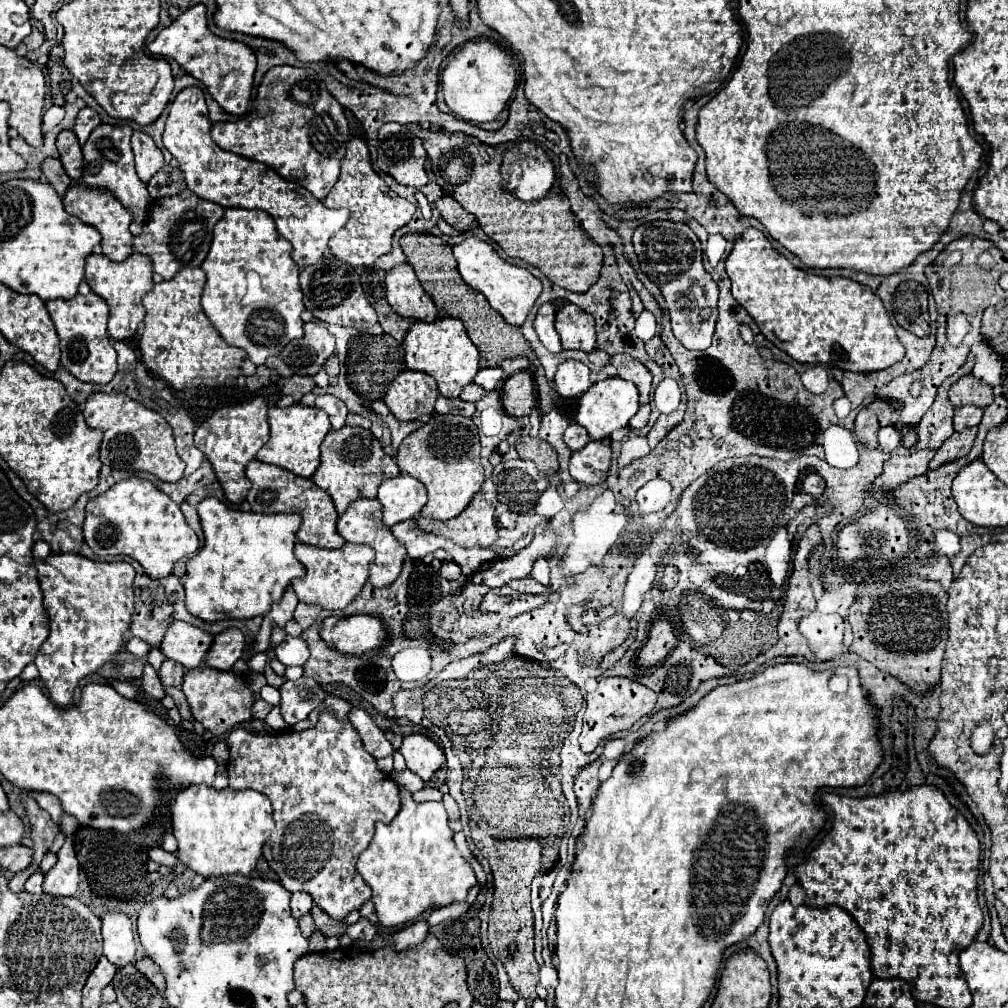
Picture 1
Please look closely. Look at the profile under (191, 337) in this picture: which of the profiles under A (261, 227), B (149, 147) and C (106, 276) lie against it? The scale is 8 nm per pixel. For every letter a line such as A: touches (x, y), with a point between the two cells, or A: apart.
A: touches (215, 328)
B: apart
C: touches (143, 305)

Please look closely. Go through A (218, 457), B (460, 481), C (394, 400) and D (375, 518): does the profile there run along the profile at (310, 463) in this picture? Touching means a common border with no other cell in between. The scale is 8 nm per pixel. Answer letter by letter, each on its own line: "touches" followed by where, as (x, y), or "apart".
A: touches (268, 433)
B: apart
C: apart
D: apart

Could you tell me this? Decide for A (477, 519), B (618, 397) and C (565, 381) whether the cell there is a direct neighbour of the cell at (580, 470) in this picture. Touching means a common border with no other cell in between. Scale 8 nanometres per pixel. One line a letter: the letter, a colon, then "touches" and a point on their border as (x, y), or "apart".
A: apart
B: touches (598, 439)
C: apart

